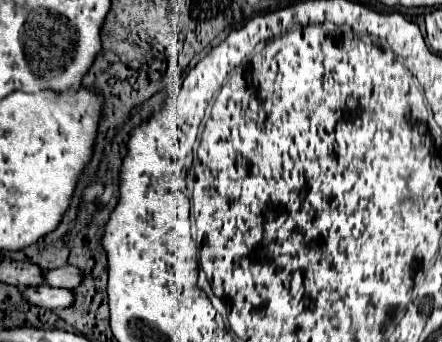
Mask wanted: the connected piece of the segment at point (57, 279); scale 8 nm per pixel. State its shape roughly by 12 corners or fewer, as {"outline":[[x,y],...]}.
{"outline":[[64,265],[44,271],[50,287],[74,289],[82,275],[76,267]]}

